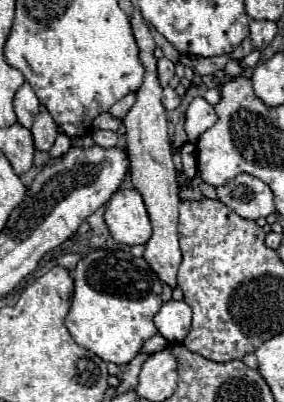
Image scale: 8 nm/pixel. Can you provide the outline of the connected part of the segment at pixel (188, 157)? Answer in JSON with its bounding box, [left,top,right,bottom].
[182,143,196,179]

